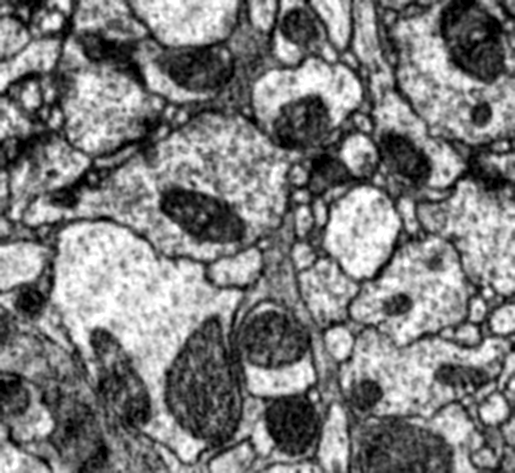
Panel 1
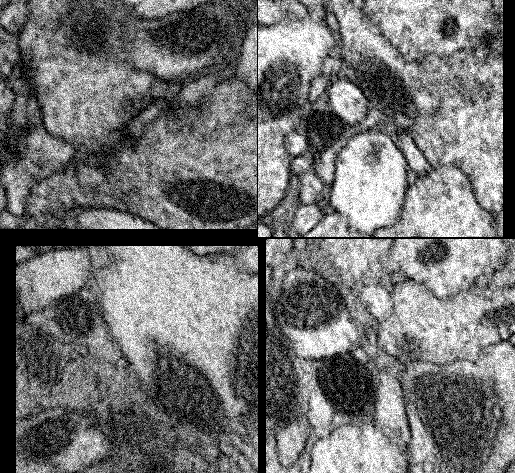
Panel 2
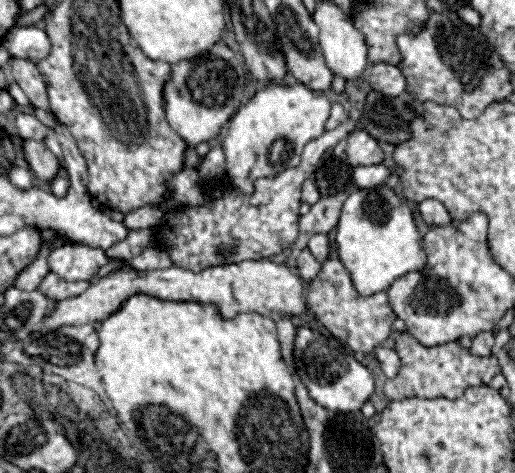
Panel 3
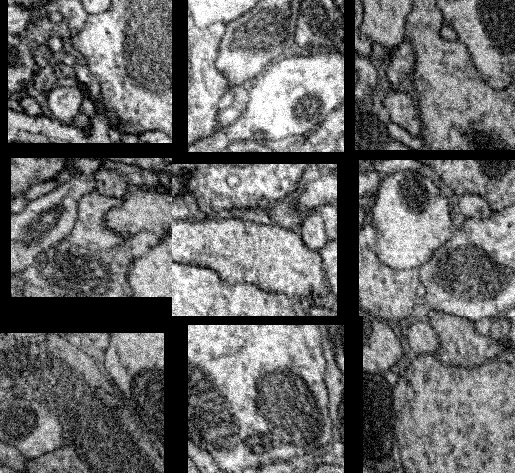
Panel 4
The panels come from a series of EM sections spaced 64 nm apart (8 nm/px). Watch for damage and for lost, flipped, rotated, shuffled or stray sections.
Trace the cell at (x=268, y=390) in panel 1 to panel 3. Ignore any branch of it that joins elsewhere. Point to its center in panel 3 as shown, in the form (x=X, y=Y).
(x=335, y=377)

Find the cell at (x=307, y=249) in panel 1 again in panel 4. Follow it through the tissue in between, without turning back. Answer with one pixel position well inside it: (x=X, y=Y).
(x=313, y=230)

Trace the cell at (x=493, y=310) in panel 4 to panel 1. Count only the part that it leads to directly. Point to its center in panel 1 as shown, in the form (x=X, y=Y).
(x=422, y=290)

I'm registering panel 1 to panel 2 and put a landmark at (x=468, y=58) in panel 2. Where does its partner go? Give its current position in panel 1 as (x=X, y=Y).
(x=492, y=145)

